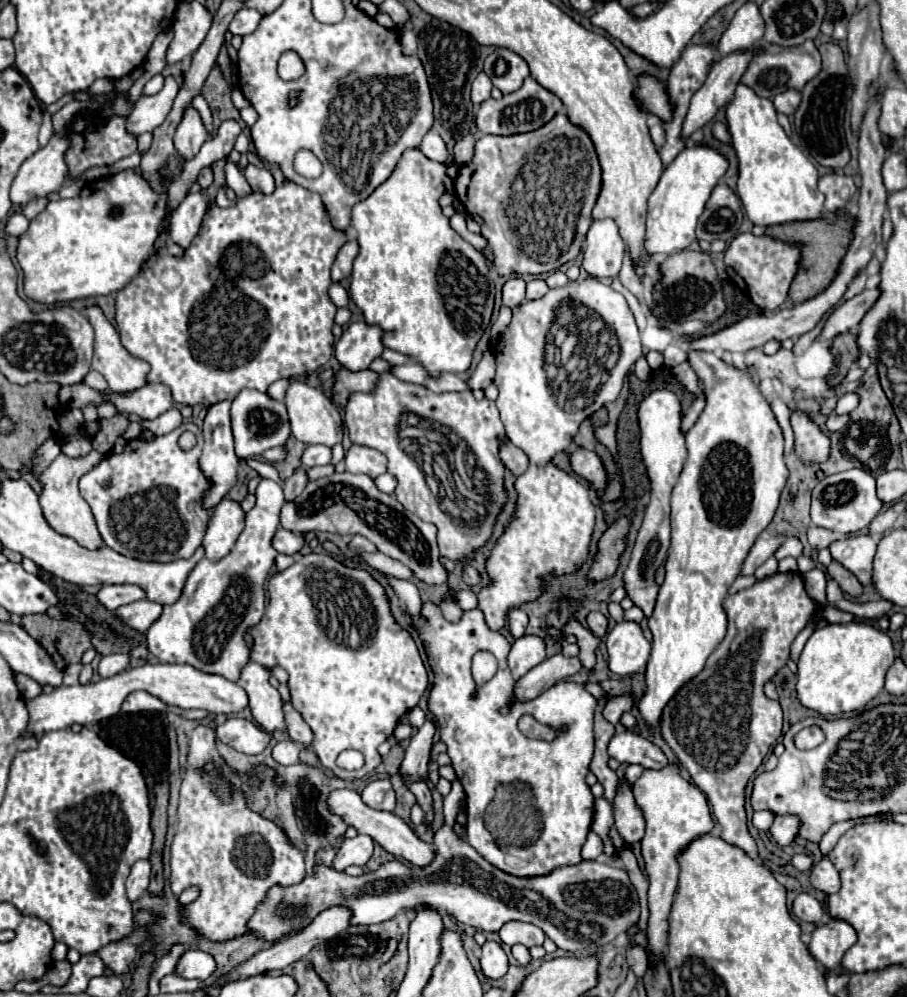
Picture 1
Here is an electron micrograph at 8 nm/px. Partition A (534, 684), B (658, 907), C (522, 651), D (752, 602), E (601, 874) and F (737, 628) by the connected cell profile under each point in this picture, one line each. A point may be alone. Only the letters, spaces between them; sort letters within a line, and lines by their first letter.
A
B
C
D F
E

